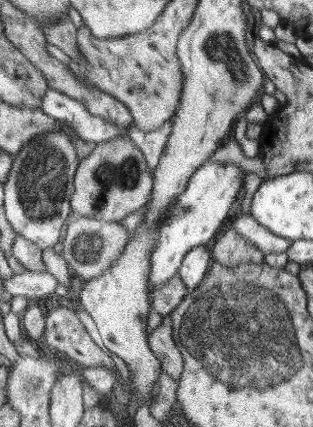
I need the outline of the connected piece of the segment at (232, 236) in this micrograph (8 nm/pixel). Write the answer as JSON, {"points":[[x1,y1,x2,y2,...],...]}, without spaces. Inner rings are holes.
{"points":[[231,227,222,231,218,240,209,247,212,261,227,267,240,266,242,263,264,262,264,253]]}

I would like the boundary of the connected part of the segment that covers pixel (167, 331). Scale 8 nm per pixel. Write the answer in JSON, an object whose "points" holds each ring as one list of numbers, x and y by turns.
{"points":[[170,315,163,317,161,324,149,334,150,348,162,362,163,371,180,380,184,370,184,356,173,339,173,321]]}

